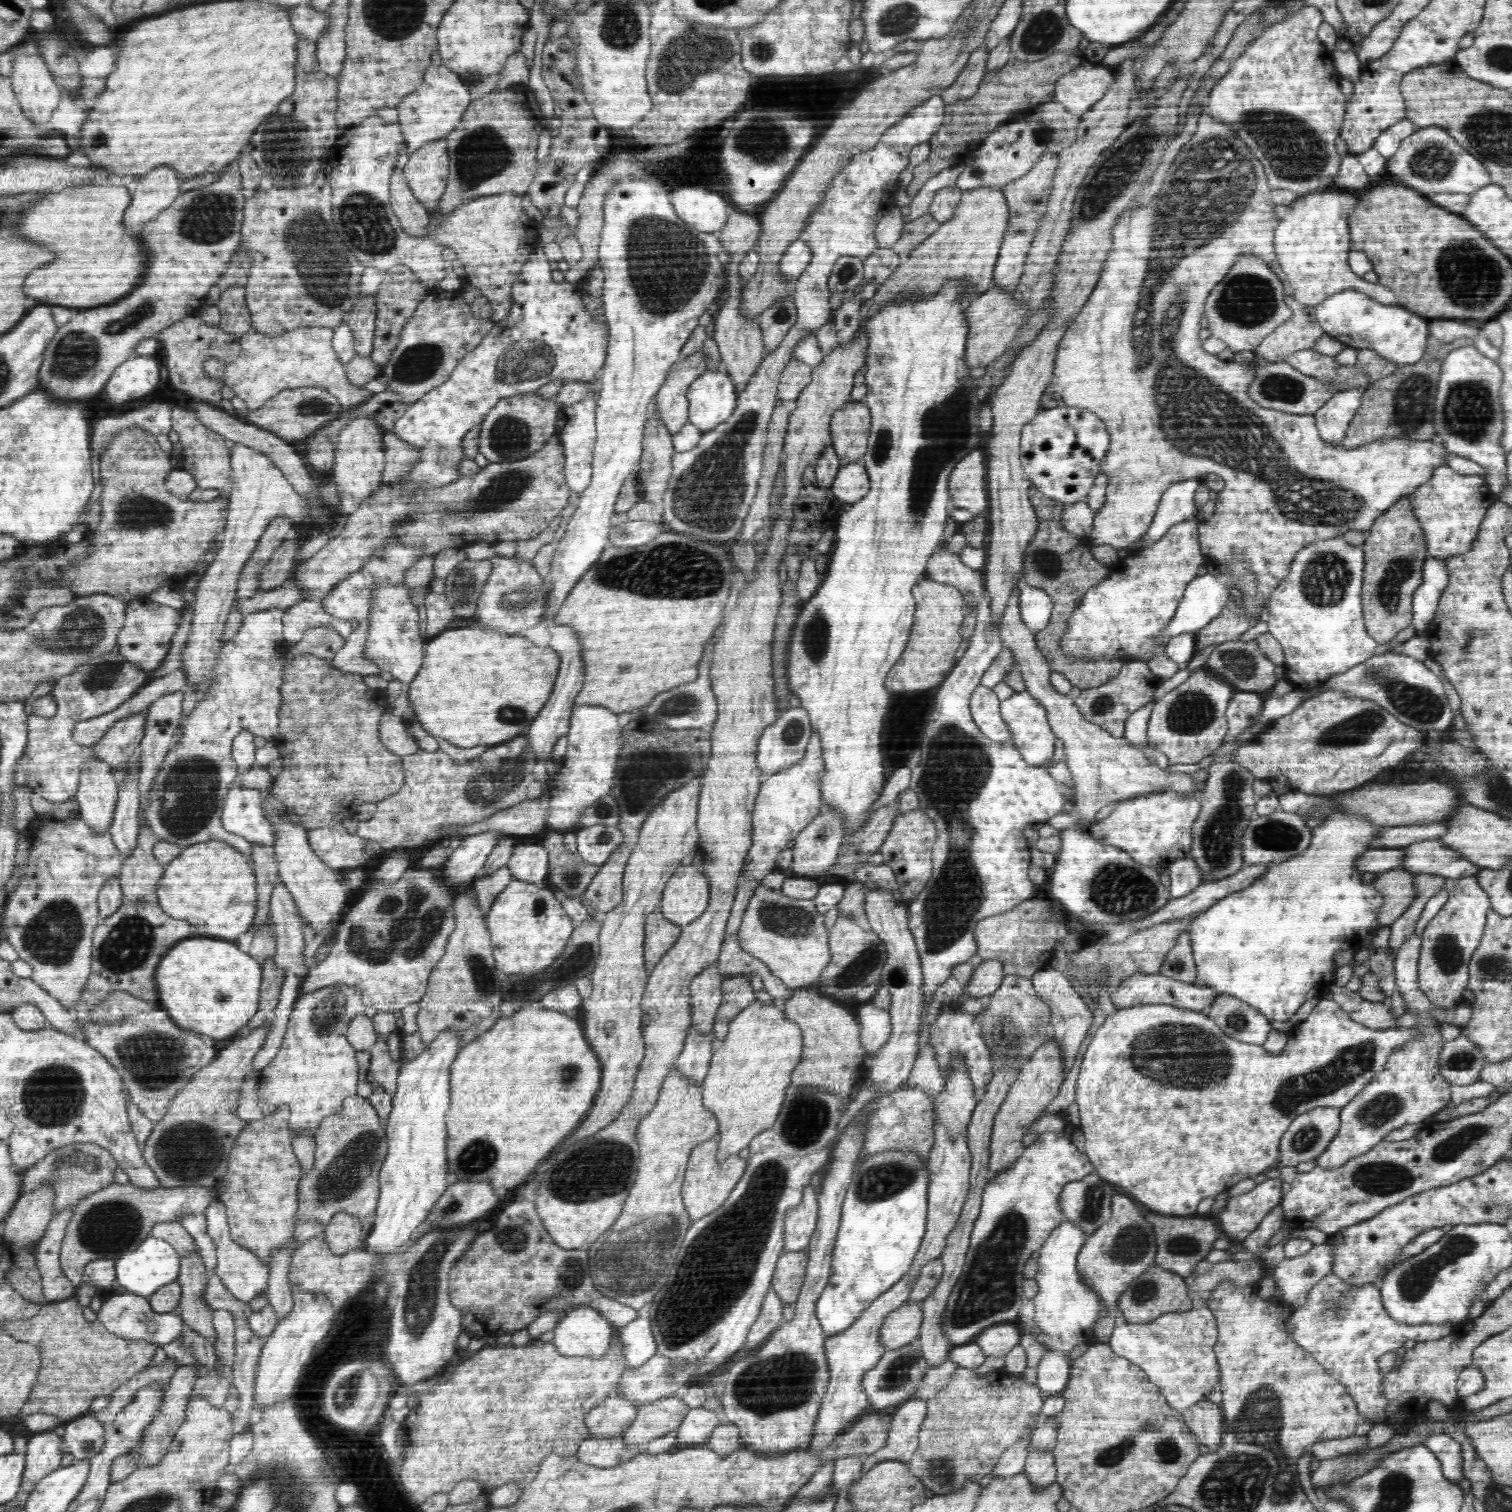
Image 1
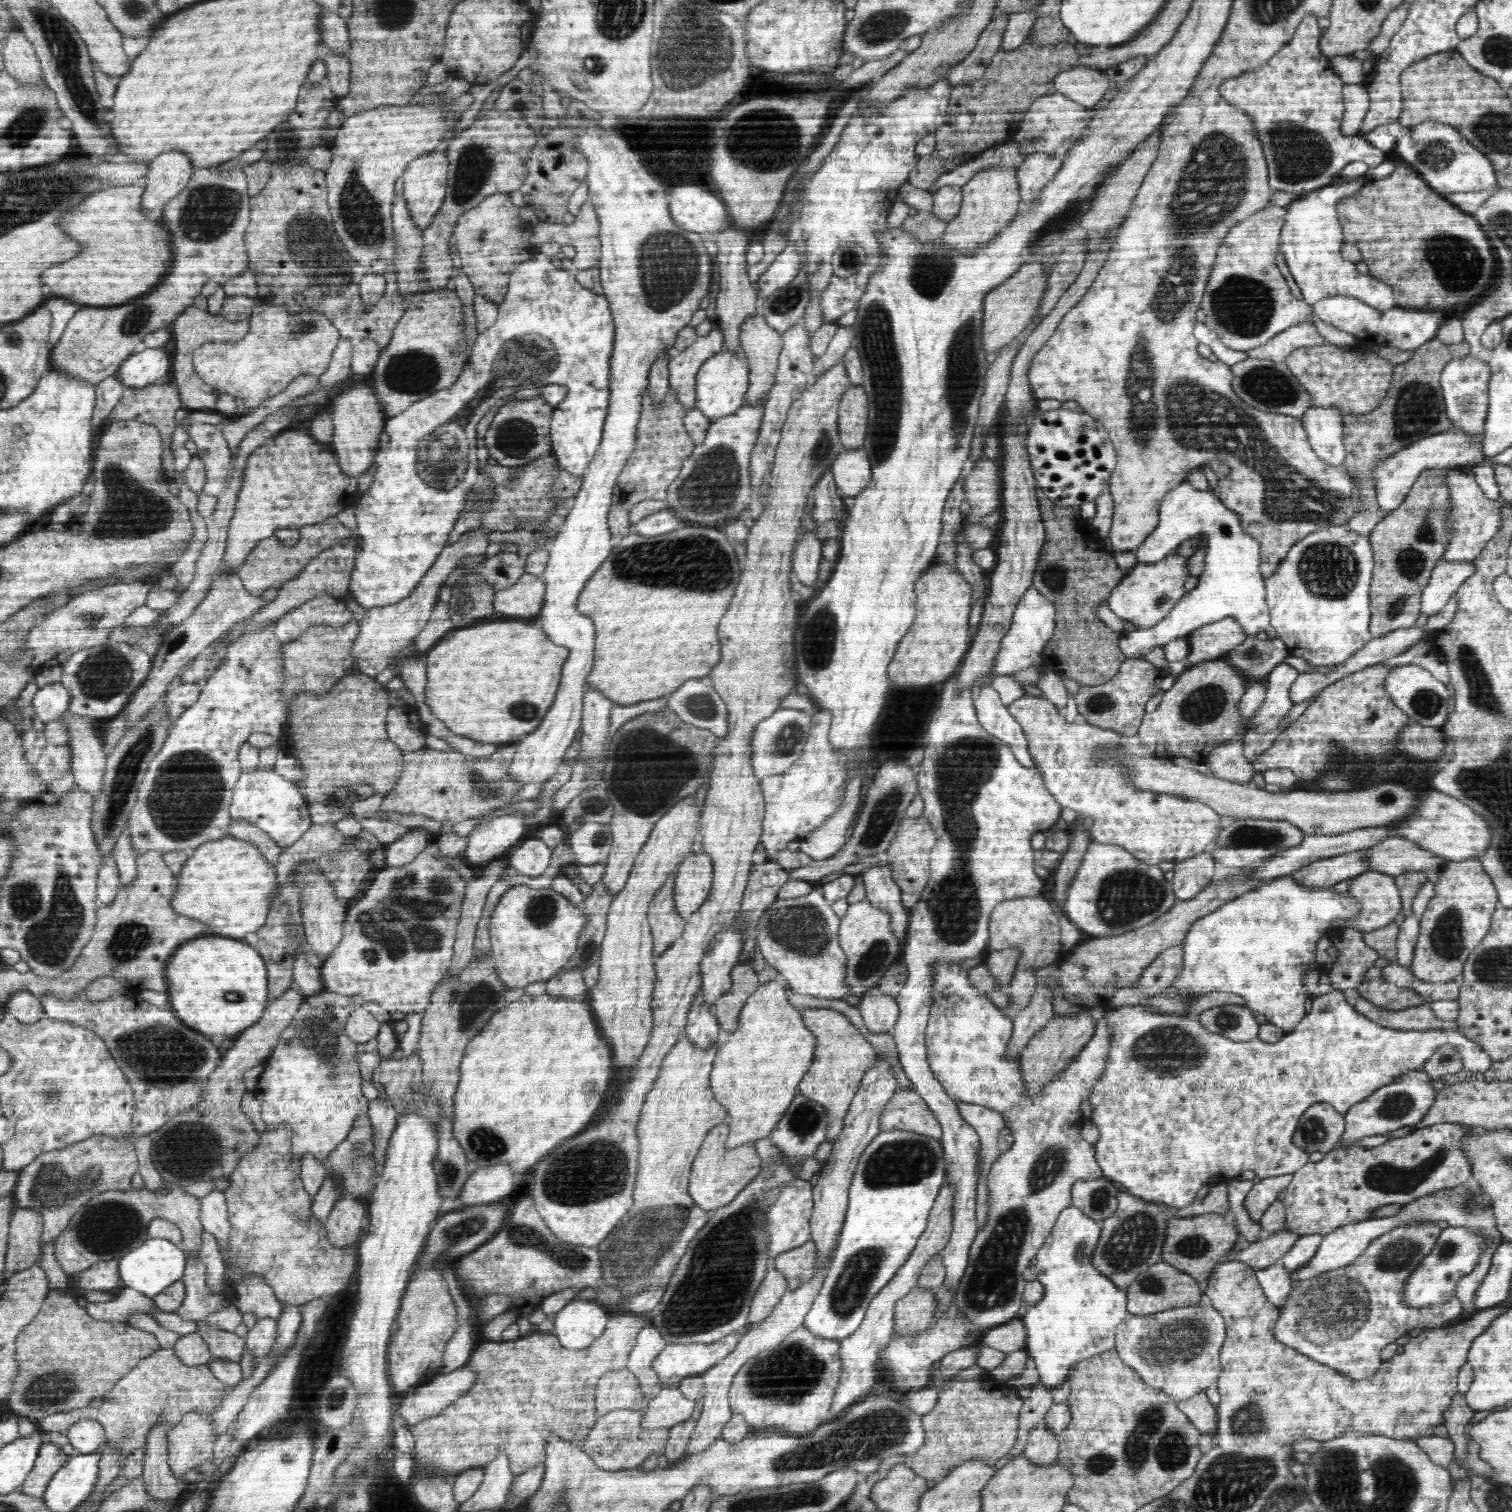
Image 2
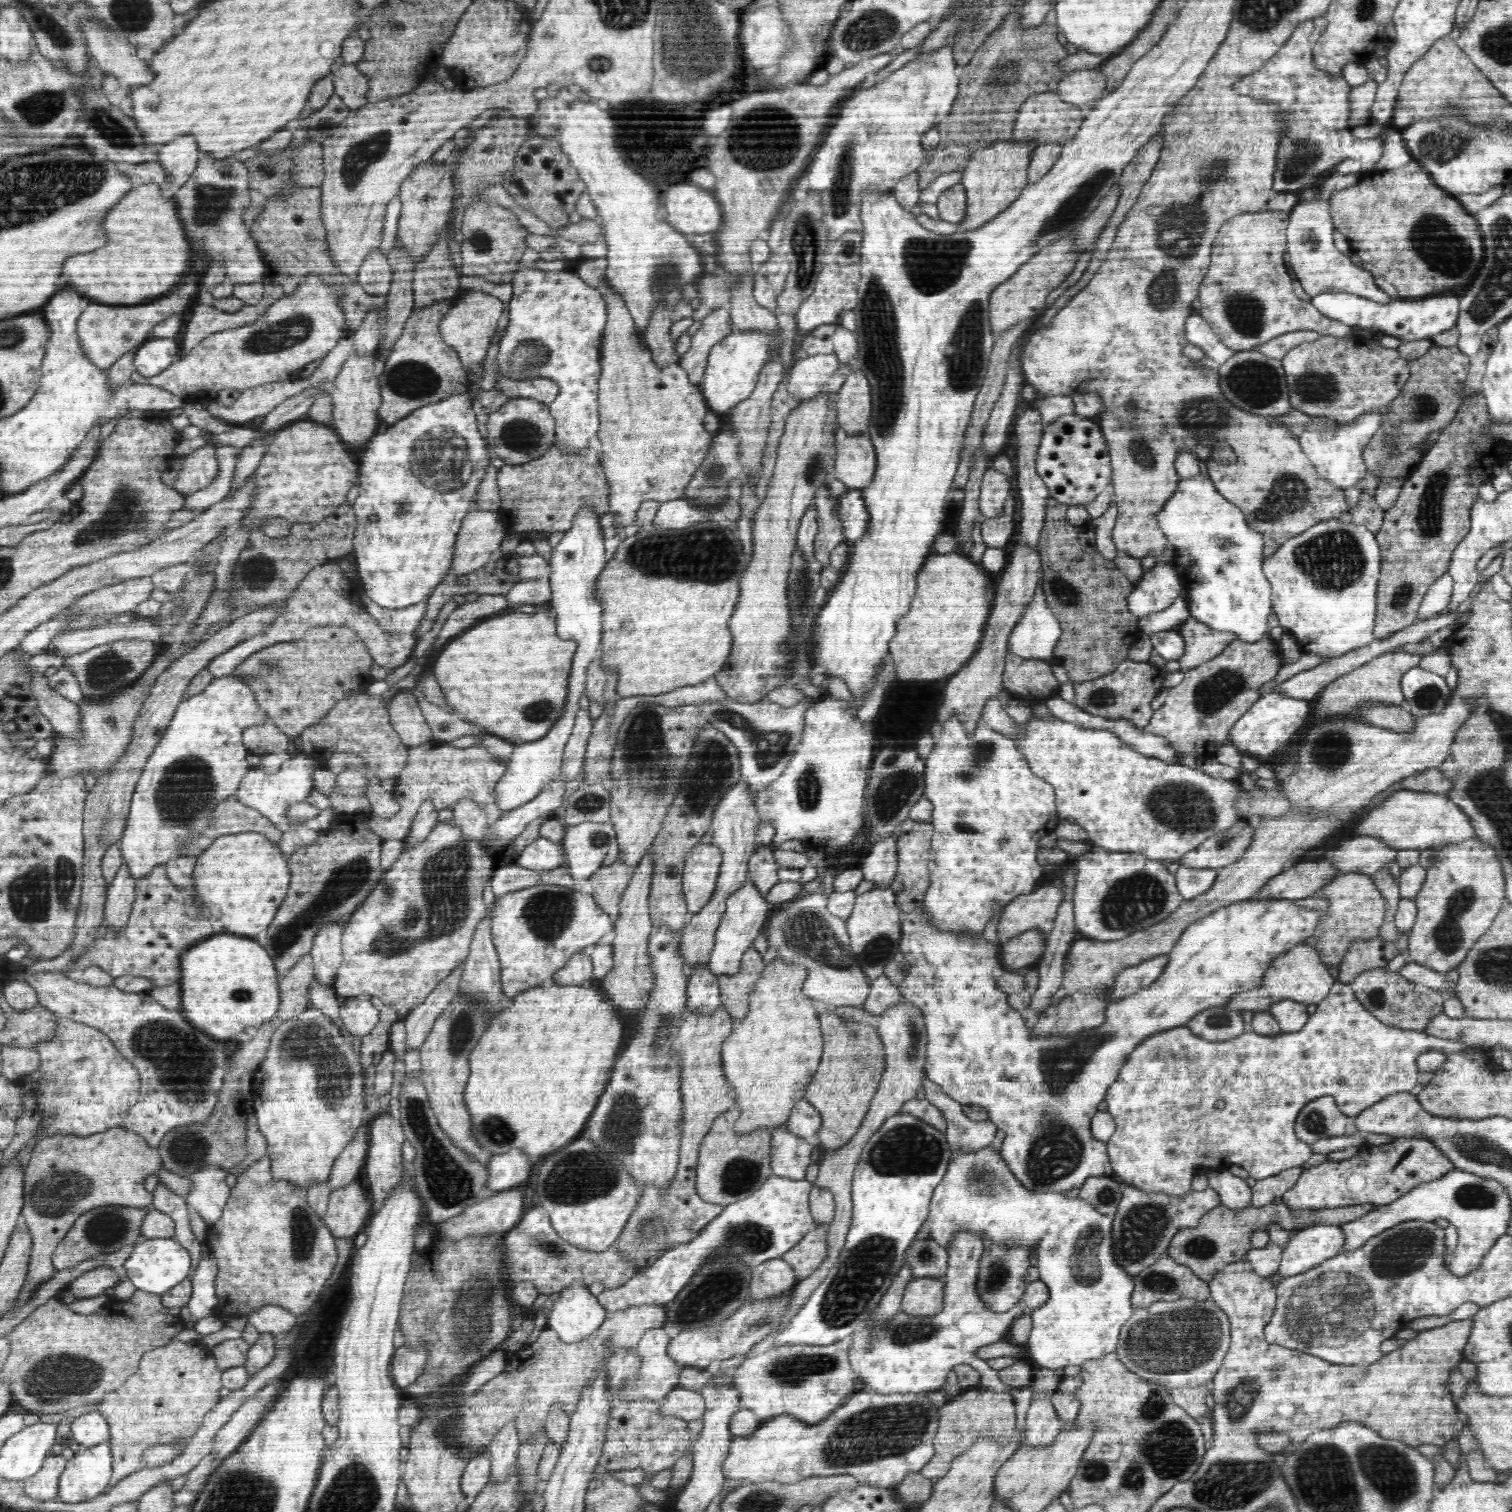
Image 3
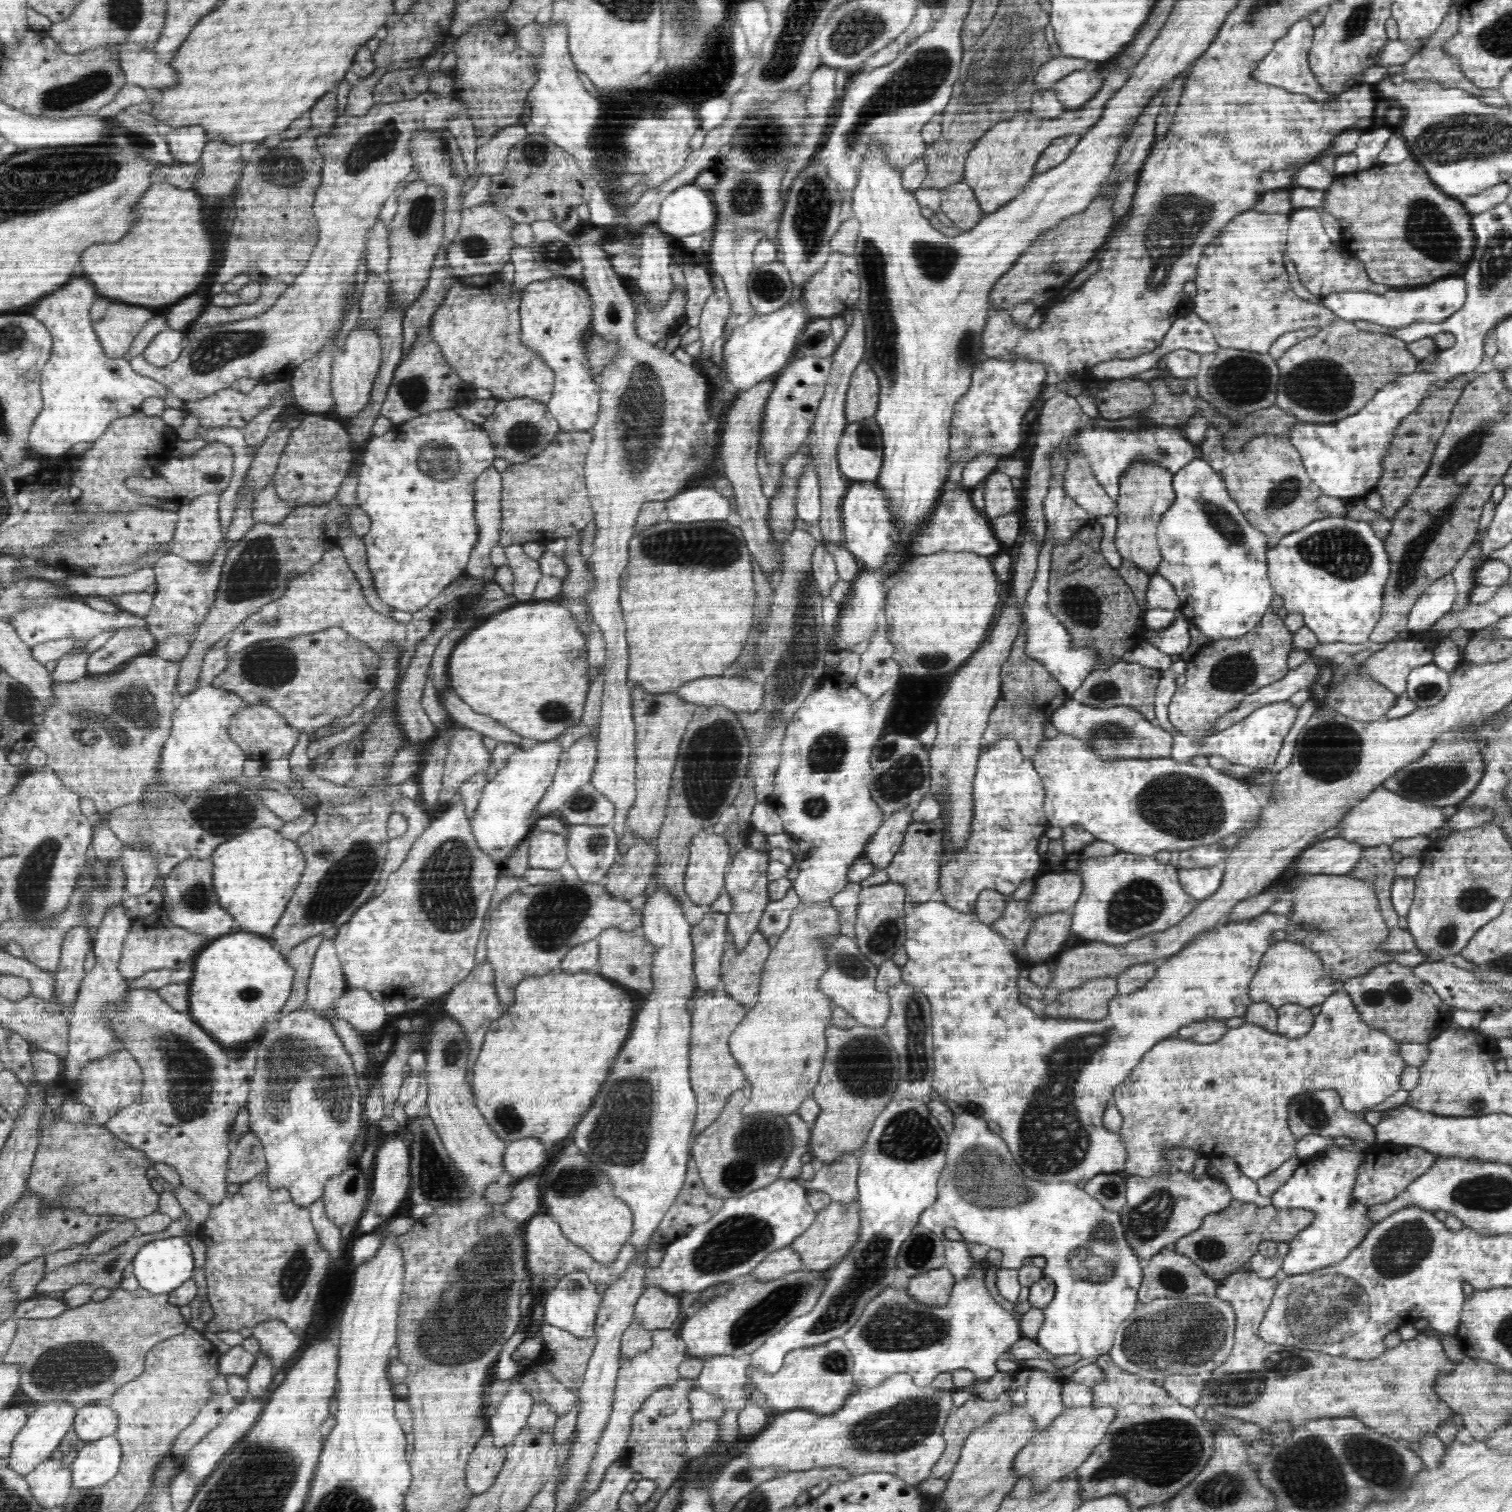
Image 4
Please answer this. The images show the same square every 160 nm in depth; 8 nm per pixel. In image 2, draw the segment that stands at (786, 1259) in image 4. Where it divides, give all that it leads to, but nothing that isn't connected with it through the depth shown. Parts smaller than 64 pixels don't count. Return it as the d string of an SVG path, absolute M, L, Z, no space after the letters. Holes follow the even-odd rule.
M775 1265L768 1266L766 1279L758 1288L756 1295L752 1298L749 1310L749 1328L762 1324L776 1308L782 1296L788 1291L786 1277Z

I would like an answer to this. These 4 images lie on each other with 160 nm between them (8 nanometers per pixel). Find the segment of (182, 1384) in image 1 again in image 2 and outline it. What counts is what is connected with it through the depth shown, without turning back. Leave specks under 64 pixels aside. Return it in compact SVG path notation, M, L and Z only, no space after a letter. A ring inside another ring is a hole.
M164 1422L153 1428L144 1446L142 1477L146 1491L154 1499L173 1501L188 1492L188 1483L178 1480L168 1464L168 1434L170 1427Z

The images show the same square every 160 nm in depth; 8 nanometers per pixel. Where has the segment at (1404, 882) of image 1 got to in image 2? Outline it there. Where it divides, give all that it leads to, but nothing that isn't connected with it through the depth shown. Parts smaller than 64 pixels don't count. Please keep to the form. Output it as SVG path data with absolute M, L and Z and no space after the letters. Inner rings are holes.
M1372 870L1352 878L1348 894L1352 895L1352 899L1356 899L1356 903L1360 905L1360 912L1352 916L1352 919L1354 924L1358 924L1358 930L1364 930L1364 934L1392 924L1403 905L1394 876Z

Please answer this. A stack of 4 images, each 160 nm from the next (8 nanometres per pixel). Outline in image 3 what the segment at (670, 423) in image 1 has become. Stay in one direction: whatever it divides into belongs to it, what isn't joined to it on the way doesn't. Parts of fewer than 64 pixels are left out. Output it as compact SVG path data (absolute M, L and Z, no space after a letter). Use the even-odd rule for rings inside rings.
M728 306L708 314L702 326L691 337L690 348L679 358L679 365L687 372L692 384L701 382L708 364L710 351L733 331L731 311Z

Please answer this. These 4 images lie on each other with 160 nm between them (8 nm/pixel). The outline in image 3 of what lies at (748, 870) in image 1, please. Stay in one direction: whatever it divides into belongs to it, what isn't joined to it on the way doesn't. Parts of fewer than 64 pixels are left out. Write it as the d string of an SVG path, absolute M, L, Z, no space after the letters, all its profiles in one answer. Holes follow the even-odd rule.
M817 700L804 714L804 731L800 745L794 751L791 761L784 772L766 788L754 793L757 812L763 822L775 828L770 847L780 849L787 840L801 840L807 847L812 840L824 842L824 850L852 850L850 844L854 836L866 826L864 808L866 808L866 784L868 784L870 766L873 764L874 734L872 724L864 724L854 714L848 712L846 700Z

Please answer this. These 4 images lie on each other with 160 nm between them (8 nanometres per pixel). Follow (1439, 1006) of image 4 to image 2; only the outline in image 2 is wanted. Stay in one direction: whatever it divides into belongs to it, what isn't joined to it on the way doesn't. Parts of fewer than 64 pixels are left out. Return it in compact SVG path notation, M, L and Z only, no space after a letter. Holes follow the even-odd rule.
M1374 977L1369 981L1360 983L1356 991L1368 1002L1384 1009L1385 1011L1403 1011L1408 1007L1419 1007L1422 1004L1430 1004L1426 1002L1418 993L1412 991L1408 985L1396 985L1391 981L1384 980L1383 977Z

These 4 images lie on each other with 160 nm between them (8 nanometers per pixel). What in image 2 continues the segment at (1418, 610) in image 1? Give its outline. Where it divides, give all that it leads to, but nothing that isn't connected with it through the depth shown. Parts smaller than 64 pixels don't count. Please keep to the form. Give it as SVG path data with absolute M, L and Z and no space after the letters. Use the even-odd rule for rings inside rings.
M1443 558L1432 569L1430 580L1421 596L1421 612L1426 616L1438 614L1457 591L1457 588L1475 571L1473 561L1449 563Z

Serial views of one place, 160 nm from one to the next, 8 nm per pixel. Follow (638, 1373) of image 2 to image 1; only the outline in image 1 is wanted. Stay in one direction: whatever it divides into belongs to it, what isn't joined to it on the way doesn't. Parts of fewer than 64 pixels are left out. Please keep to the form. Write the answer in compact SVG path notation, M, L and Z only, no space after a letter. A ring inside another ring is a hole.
M639 1316L617 1329L627 1368L636 1368L656 1355L657 1344L652 1323L652 1317Z

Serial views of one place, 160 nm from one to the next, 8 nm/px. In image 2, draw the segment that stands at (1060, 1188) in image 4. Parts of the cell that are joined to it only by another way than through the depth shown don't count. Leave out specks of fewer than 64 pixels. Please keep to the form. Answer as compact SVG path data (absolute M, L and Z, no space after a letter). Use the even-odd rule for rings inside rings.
M1074 1205L1068 1206L1057 1219L1049 1232L1042 1248L1036 1256L1037 1280L1044 1287L1044 1296L1040 1302L1029 1306L1022 1317L1025 1324L1027 1343L1026 1352L1034 1359L1035 1367L1039 1372L1039 1382L1053 1389L1067 1380L1072 1364L1079 1363L1091 1356L1115 1348L1115 1332L1120 1323L1124 1322L1127 1309L1127 1290L1118 1289L1111 1278L1104 1276L1098 1268L1091 1263L1092 1253L1099 1243L1103 1222L1092 1220Z

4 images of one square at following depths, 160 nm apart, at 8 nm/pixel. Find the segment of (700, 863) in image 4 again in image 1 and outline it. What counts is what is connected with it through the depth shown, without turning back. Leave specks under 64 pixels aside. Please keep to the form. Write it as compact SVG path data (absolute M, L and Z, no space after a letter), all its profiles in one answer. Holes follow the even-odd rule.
M698 864L680 866L664 887L661 912L680 927L702 916L710 896L709 879Z

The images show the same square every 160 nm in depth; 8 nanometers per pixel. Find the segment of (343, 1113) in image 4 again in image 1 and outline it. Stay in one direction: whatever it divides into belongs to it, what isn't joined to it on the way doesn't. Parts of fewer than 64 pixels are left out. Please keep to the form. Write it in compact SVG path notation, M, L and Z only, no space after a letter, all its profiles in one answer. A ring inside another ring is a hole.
M334 983L299 995L293 1004L283 1042L276 1056L261 1070L257 1092L264 1115L282 1106L290 1108L289 1123L293 1134L314 1136L324 1118L342 1110L344 1098L357 1095L357 1050L348 1042L346 1033L351 1020L364 1013L361 996L354 987Z

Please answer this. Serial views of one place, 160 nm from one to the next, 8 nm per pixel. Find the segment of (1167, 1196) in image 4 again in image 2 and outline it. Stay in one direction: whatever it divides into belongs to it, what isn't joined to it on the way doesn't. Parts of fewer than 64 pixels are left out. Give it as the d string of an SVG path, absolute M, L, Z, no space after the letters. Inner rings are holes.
M1216 1184L1209 1188L1203 1199L1195 1199L1188 1207L1176 1209L1162 1202L1148 1202L1120 1189L1118 1208L1113 1216L1103 1221L1103 1227L1091 1256L1091 1263L1104 1276L1111 1278L1118 1289L1126 1290L1137 1280L1137 1276L1162 1260L1161 1252L1167 1235L1167 1225L1172 1219L1191 1218L1206 1214L1226 1215L1231 1207L1228 1202L1227 1184Z

